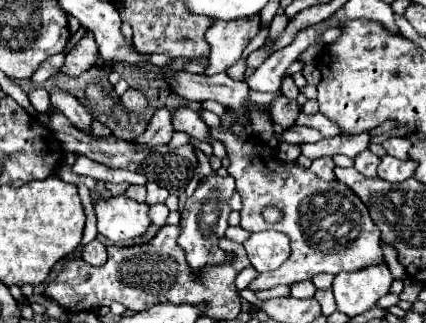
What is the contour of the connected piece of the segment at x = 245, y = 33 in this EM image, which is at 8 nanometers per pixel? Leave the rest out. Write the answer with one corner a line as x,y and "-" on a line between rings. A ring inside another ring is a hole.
253,16
251,20
243,18
233,22
215,22
205,34
205,40
211,46
211,54
203,76
227,72
227,68
237,64
243,56
245,46
257,32
259,16

